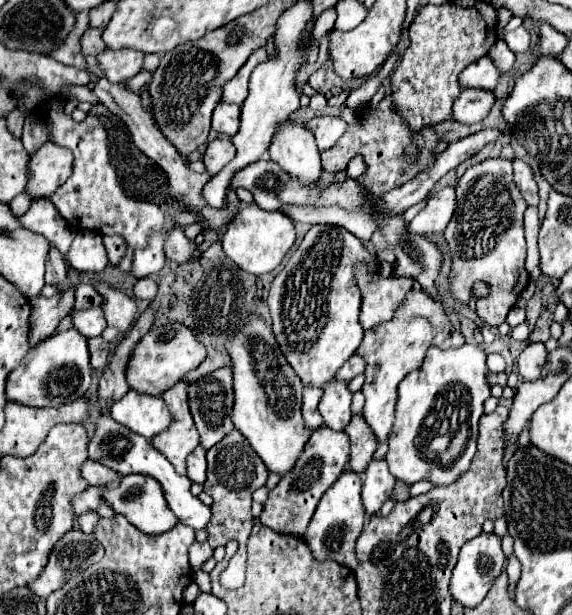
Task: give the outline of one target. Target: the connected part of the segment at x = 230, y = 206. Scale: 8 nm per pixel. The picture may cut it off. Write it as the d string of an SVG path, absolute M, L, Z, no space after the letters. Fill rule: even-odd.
M104 76L96 80L94 92L96 92L100 104L104 104L110 112L114 112L116 116L120 116L120 118L126 122L128 132L132 134L134 144L136 144L150 160L154 160L156 164L160 164L160 166L164 168L164 172L168 174L168 182L170 182L170 194L172 194L174 198L184 200L186 206L188 206L192 212L198 212L198 216L204 218L204 224L202 224L204 228L214 228L214 230L218 230L218 232L222 232L222 228L232 220L232 216L238 212L238 208L240 208L240 204L242 204L242 202L238 200L236 192L228 192L228 202L226 202L224 208L220 208L220 210L224 212L224 216L222 216L220 210L204 208L204 200L200 198L200 190L202 190L204 182L208 180L208 172L196 174L196 172L192 172L192 170L188 168L188 164L186 164L186 162L182 160L182 156L176 152L174 144L172 144L170 140L164 140L164 134L152 124L150 114L144 110L142 102L140 102L140 96L134 94L134 92L130 92L130 90L126 90L122 84L112 84L112 82L108 82ZM222 218L224 218L224 222L222 222ZM220 222L222 222L222 224L220 224ZM218 226L220 226L220 228L218 228Z

